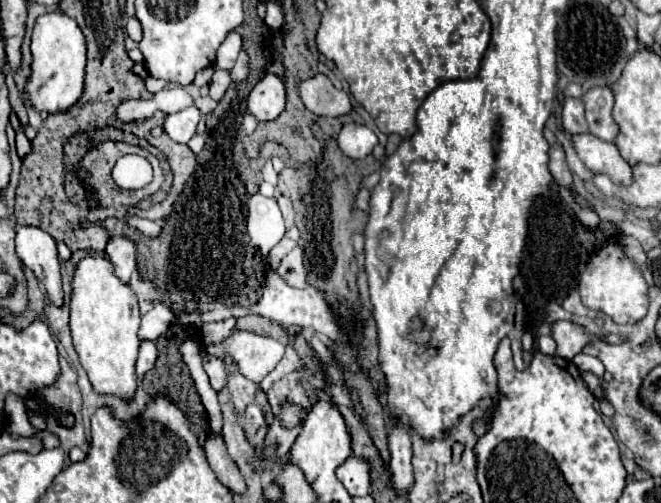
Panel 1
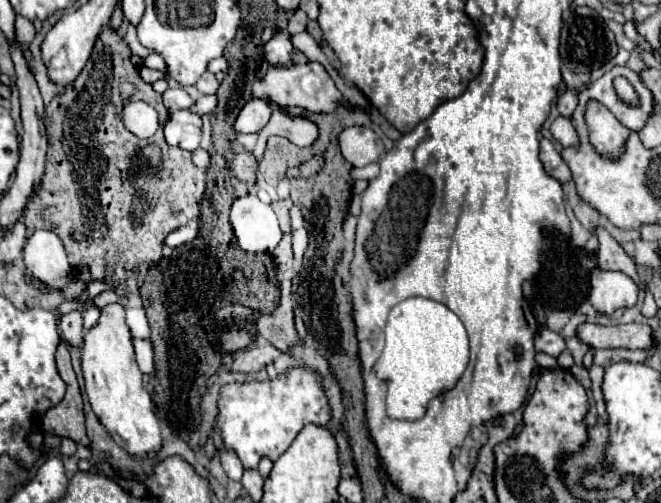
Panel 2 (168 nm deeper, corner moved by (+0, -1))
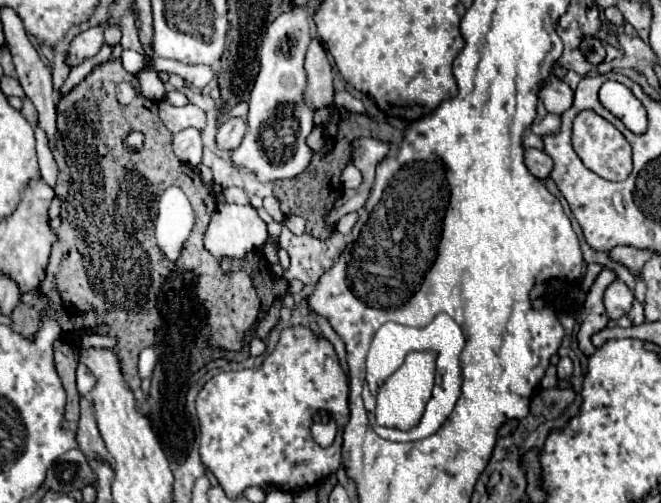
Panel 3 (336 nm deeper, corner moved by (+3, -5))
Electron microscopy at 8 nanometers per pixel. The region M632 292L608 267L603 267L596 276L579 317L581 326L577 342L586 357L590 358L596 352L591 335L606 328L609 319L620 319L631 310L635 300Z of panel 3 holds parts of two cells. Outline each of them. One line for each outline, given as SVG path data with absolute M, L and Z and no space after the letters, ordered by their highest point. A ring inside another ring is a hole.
M603 267L587 292L586 301L580 314L580 331L577 335L579 350L590 358L596 352L591 335L607 327L608 317L603 305L603 294L608 285L617 279L616 272Z
M620 278L608 285L603 294L603 305L608 320L616 320L623 315L626 316L631 310L632 302L635 300L632 292L633 290L629 289L628 285L621 281Z

